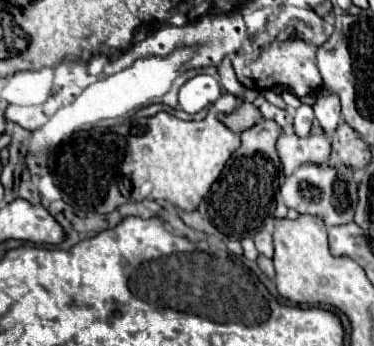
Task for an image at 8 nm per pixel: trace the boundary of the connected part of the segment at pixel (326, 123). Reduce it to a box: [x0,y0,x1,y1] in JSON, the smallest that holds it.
[313,90,341,134]

